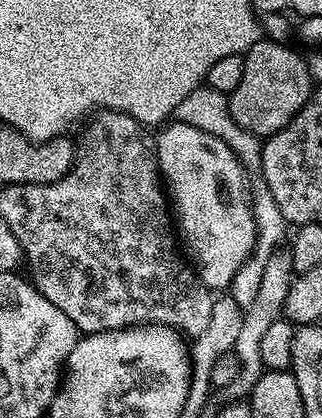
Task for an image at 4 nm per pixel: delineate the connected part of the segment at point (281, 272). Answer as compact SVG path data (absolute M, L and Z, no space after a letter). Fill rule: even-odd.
M281 251L281 253L275 254L274 257L264 258L257 294L251 299L249 305L244 308L243 328L239 330L239 339L235 339L231 350L239 359L239 375L235 375L235 379L228 387L227 393L230 398L248 398L255 387L255 383L259 383L262 373L266 372L263 359L259 355L259 346L263 344L263 335L271 328L271 323L282 320L287 291L294 280L293 264L288 252Z

